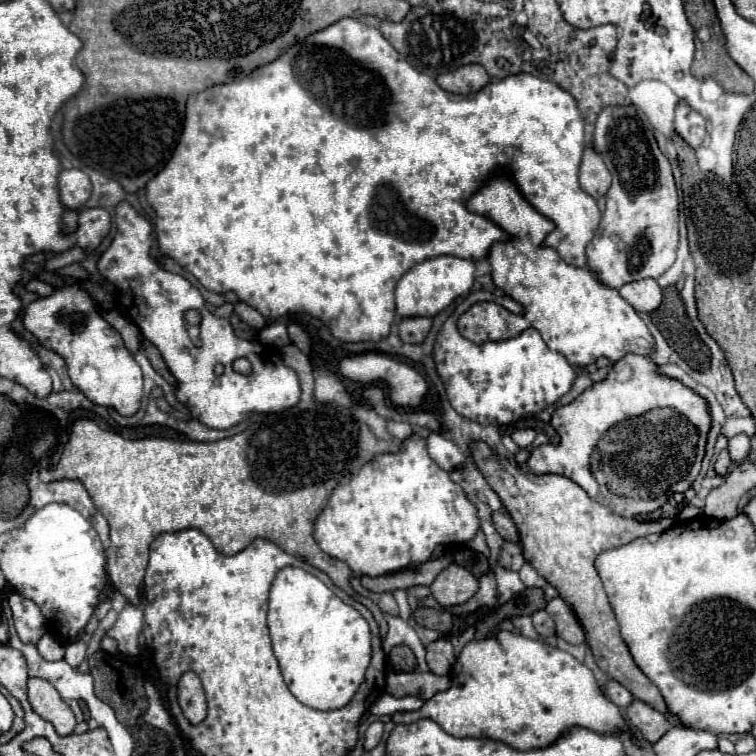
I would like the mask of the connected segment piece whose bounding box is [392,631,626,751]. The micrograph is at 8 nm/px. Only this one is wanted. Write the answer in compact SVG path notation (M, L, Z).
M498 631L494 637L470 641L450 669L450 681L450 689L436 693L420 709L394 713L392 723L432 719L454 737L494 739L520 751L548 747L574 725L606 735L626 727L620 709L604 697L586 665L520 633Z

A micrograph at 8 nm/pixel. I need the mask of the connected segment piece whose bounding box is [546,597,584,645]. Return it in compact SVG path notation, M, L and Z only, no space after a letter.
M554 597L552 601L548 601L546 605L546 611L554 617L556 621L556 635L562 637L564 641L572 643L572 645L580 645L584 643L584 631L578 623L578 619L574 617L572 609L560 599L560 597Z

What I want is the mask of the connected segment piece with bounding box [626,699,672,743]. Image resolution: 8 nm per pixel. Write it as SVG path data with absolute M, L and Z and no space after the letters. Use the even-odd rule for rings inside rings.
M638 699L626 707L626 715L628 721L644 735L648 743L656 743L672 727L672 723L660 711L652 709L650 705Z

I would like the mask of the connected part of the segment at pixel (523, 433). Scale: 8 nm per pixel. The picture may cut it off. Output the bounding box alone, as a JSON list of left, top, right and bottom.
[510,429,536,447]

